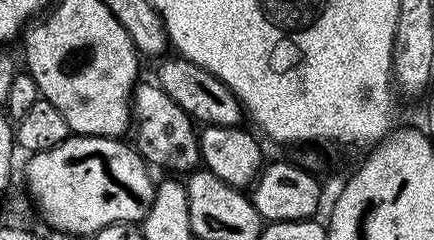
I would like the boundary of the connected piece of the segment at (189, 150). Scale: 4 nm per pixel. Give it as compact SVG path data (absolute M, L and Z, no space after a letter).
M136 83L133 97L133 133L135 132L133 147L135 151L147 161L148 165L155 167L156 164L157 167L164 168L167 171L164 173L167 174L190 174L196 171L201 164L196 121L192 120L189 114L185 114L185 110L181 110L181 106L177 106L177 102L173 102L173 98L169 98L169 94L165 94L165 90L161 90L158 84L143 83Z

